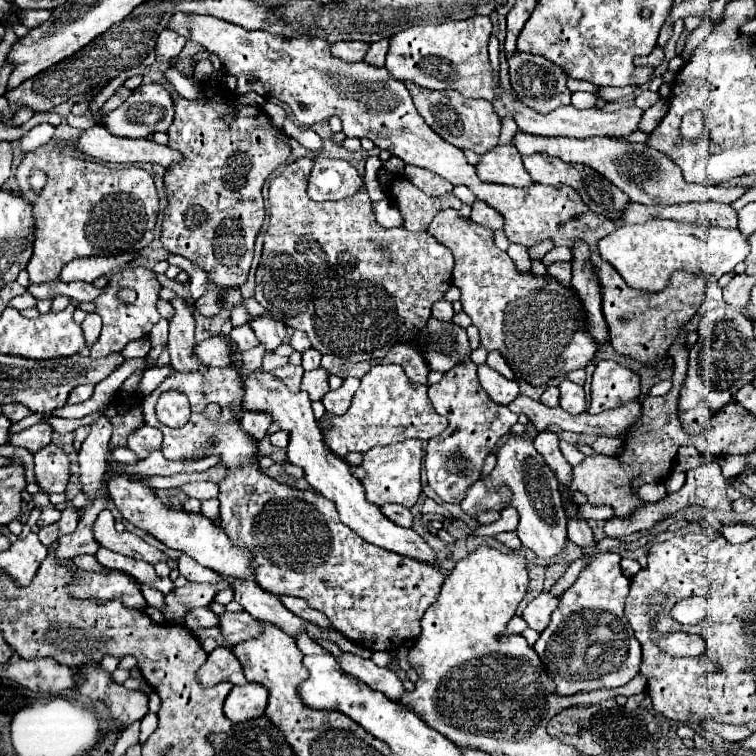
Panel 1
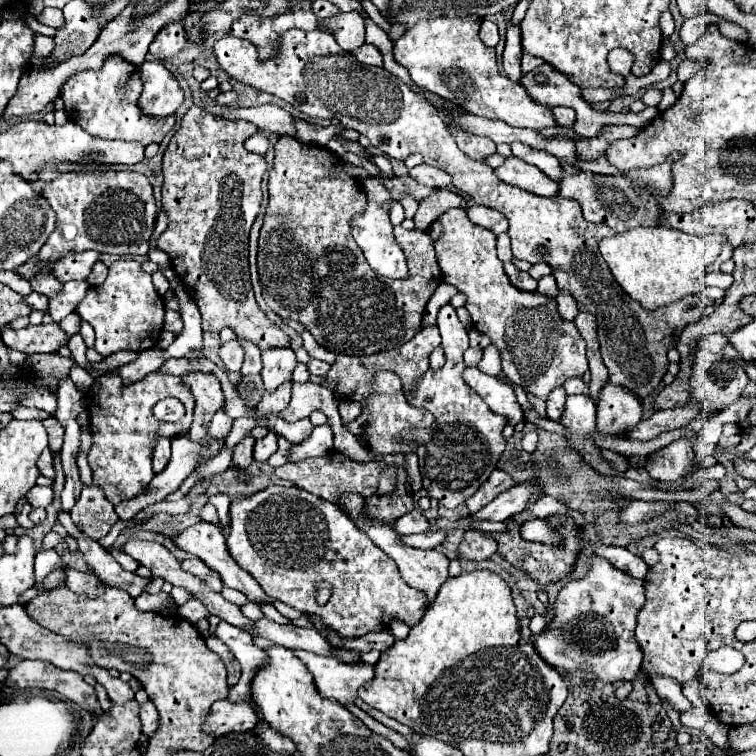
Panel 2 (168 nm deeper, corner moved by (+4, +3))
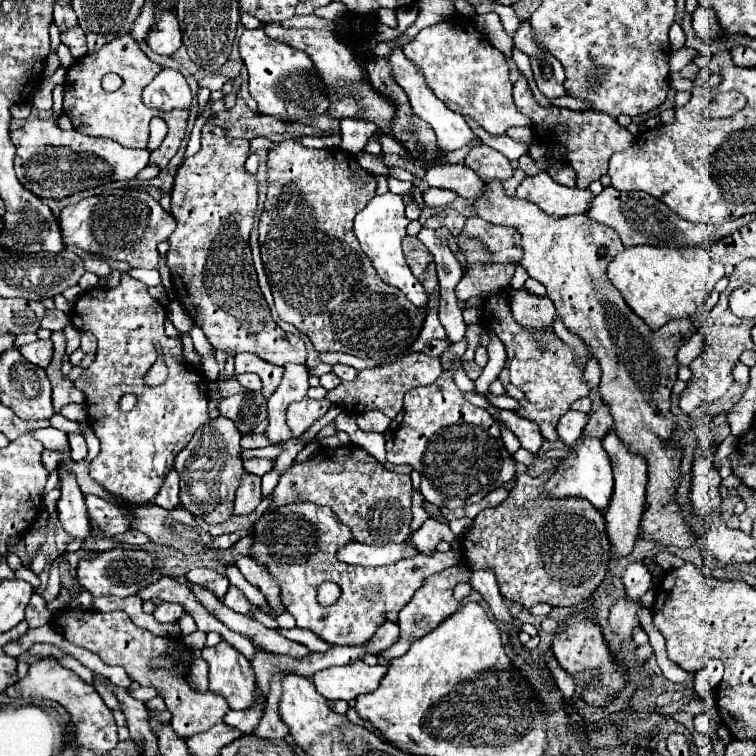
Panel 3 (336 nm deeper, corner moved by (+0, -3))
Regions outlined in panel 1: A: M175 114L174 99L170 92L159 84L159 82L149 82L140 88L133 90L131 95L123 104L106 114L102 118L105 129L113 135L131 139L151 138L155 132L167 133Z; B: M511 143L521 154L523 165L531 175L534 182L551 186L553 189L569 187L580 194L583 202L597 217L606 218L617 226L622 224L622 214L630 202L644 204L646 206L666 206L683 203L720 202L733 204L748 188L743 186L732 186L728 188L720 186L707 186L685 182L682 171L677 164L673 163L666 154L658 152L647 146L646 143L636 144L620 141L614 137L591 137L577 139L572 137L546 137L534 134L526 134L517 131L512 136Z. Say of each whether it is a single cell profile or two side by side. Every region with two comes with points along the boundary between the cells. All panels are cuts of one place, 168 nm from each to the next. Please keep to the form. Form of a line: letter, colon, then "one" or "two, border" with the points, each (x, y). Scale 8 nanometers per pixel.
A: one
B: two, border (522, 157), (545, 153), (562, 161), (582, 164), (604, 176), (632, 200)

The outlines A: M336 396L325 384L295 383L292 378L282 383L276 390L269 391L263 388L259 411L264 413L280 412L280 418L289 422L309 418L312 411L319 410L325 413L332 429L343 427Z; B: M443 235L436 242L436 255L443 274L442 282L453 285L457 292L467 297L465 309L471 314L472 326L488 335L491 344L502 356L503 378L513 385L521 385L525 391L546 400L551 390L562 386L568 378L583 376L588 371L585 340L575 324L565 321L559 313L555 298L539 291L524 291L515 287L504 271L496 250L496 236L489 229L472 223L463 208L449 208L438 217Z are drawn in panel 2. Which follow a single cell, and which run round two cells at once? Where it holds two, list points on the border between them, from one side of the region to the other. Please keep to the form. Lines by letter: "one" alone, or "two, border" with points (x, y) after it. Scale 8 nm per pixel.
A: two, border (294, 382), (291, 385), (290, 399), (280, 412)
B: one

